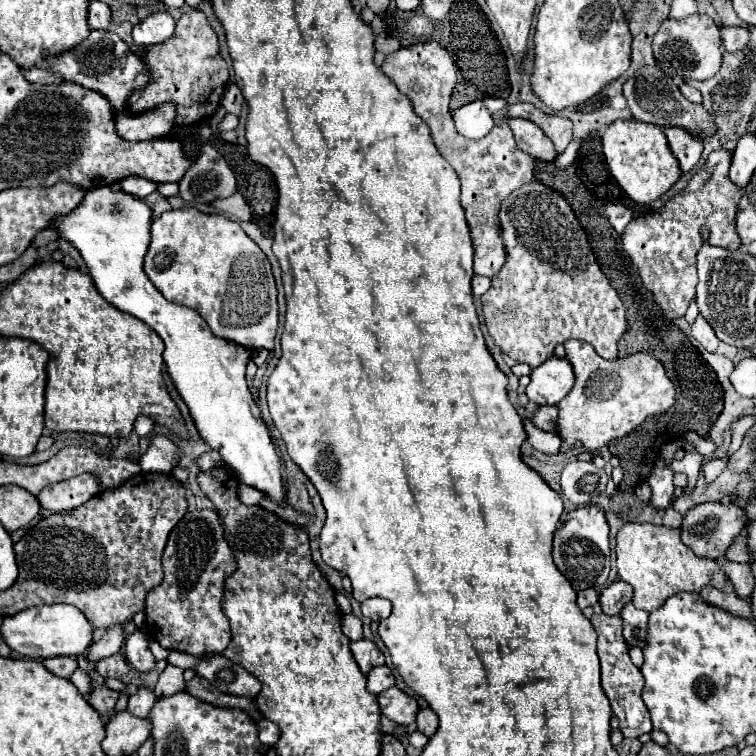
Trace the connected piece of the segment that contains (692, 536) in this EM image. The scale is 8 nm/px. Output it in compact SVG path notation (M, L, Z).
M724 502L698 504L692 510L688 510L688 514L684 516L684 522L680 528L682 542L688 544L696 556L704 556L704 558L712 558L712 560L722 558L726 554L726 550L730 548L730 544L734 542L734 538L746 526L746 520L748 520L748 516L738 504L724 504Z

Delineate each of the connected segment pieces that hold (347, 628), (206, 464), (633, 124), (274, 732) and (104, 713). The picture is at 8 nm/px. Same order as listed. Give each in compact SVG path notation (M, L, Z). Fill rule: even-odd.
M346 614L342 618L342 632L346 638L350 638L352 642L354 640L360 640L362 638L362 622L360 618L356 618L354 614Z
M212 450L212 452L206 452L206 454L198 456L194 462L198 464L198 468L200 468L200 470L212 470L214 466L222 464L222 458L220 458L220 454L218 454L216 450Z
M616 120L612 122L602 136L602 150L608 164L608 170L620 184L620 188L636 202L636 204L652 204L662 194L666 194L682 176L676 156L672 154L666 136L660 126L646 124L640 120ZM630 170L634 174L634 182L630 182Z
M262 718L256 726L258 726L258 738L260 738L262 744L266 744L266 746L274 746L274 744L278 742L278 738L280 738L280 730L278 730L276 724L272 724L270 720Z
M96 686L96 688L92 690L88 702L92 704L92 708L94 708L102 718L108 718L108 716L112 716L118 698L120 698L120 692L114 692L114 690L106 688L106 686Z

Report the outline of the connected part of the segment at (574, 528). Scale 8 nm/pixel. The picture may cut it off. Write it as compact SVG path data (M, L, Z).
M582 506L568 512L566 520L558 526L552 540L552 558L558 570L572 582L576 592L584 588L598 588L598 576L602 584L610 572L610 546L608 546L608 522L598 506Z

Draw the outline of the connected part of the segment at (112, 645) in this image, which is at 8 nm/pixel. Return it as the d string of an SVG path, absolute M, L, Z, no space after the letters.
M116 624L114 628L108 628L108 632L106 632L106 636L102 640L94 642L92 648L88 648L86 660L90 662L92 668L96 668L98 660L104 660L104 658L120 652L122 644L124 644L124 632L122 632L122 626Z

